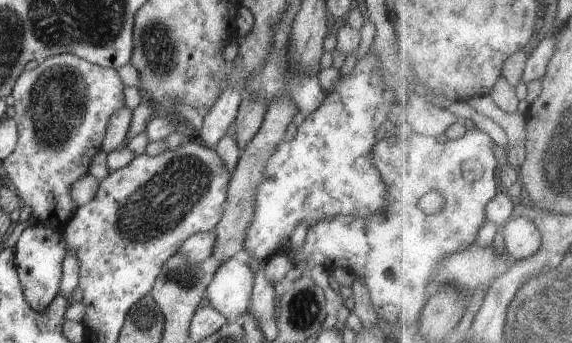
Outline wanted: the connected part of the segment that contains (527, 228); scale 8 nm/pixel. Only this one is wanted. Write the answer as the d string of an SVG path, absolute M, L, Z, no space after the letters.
M525 215L514 216L504 229L506 248L519 260L526 260L542 249L543 231L535 219Z

